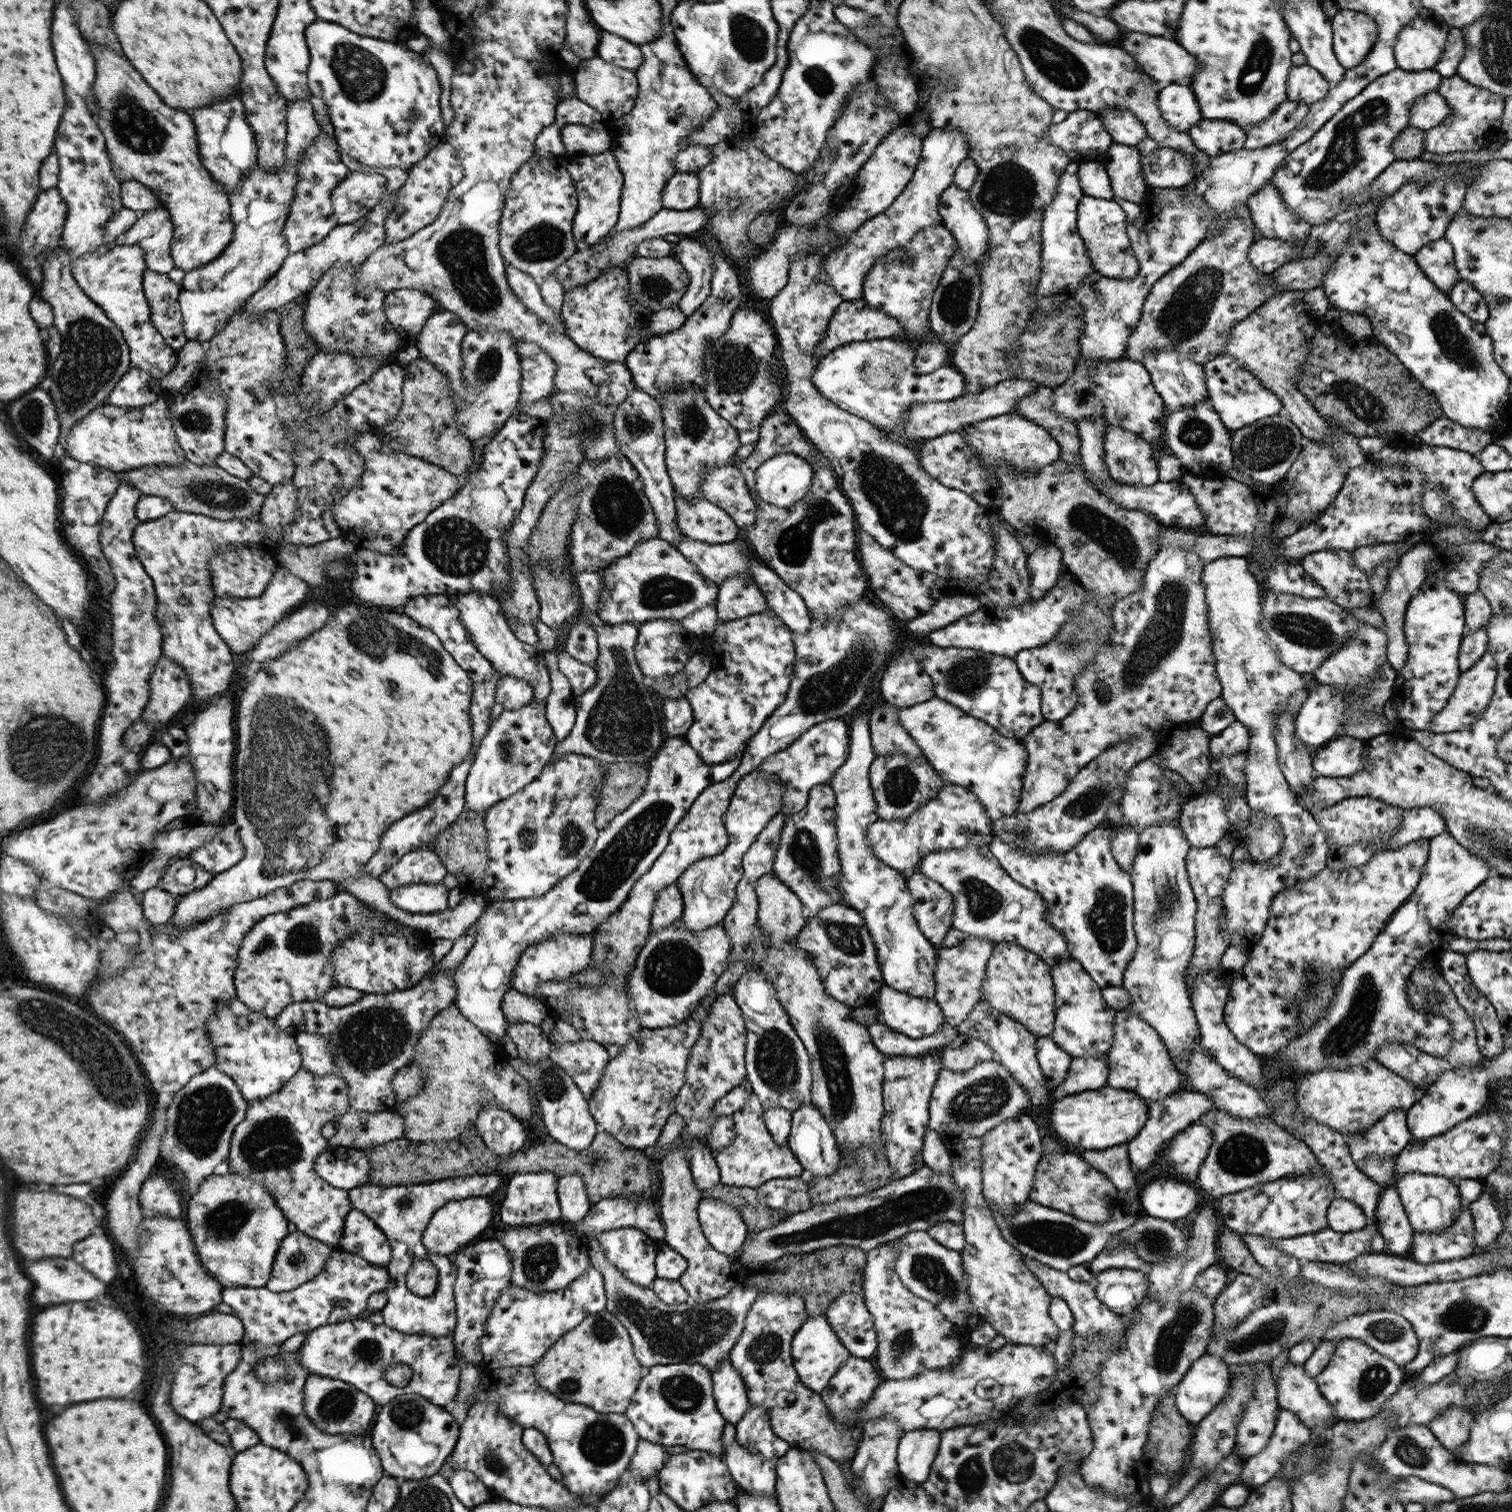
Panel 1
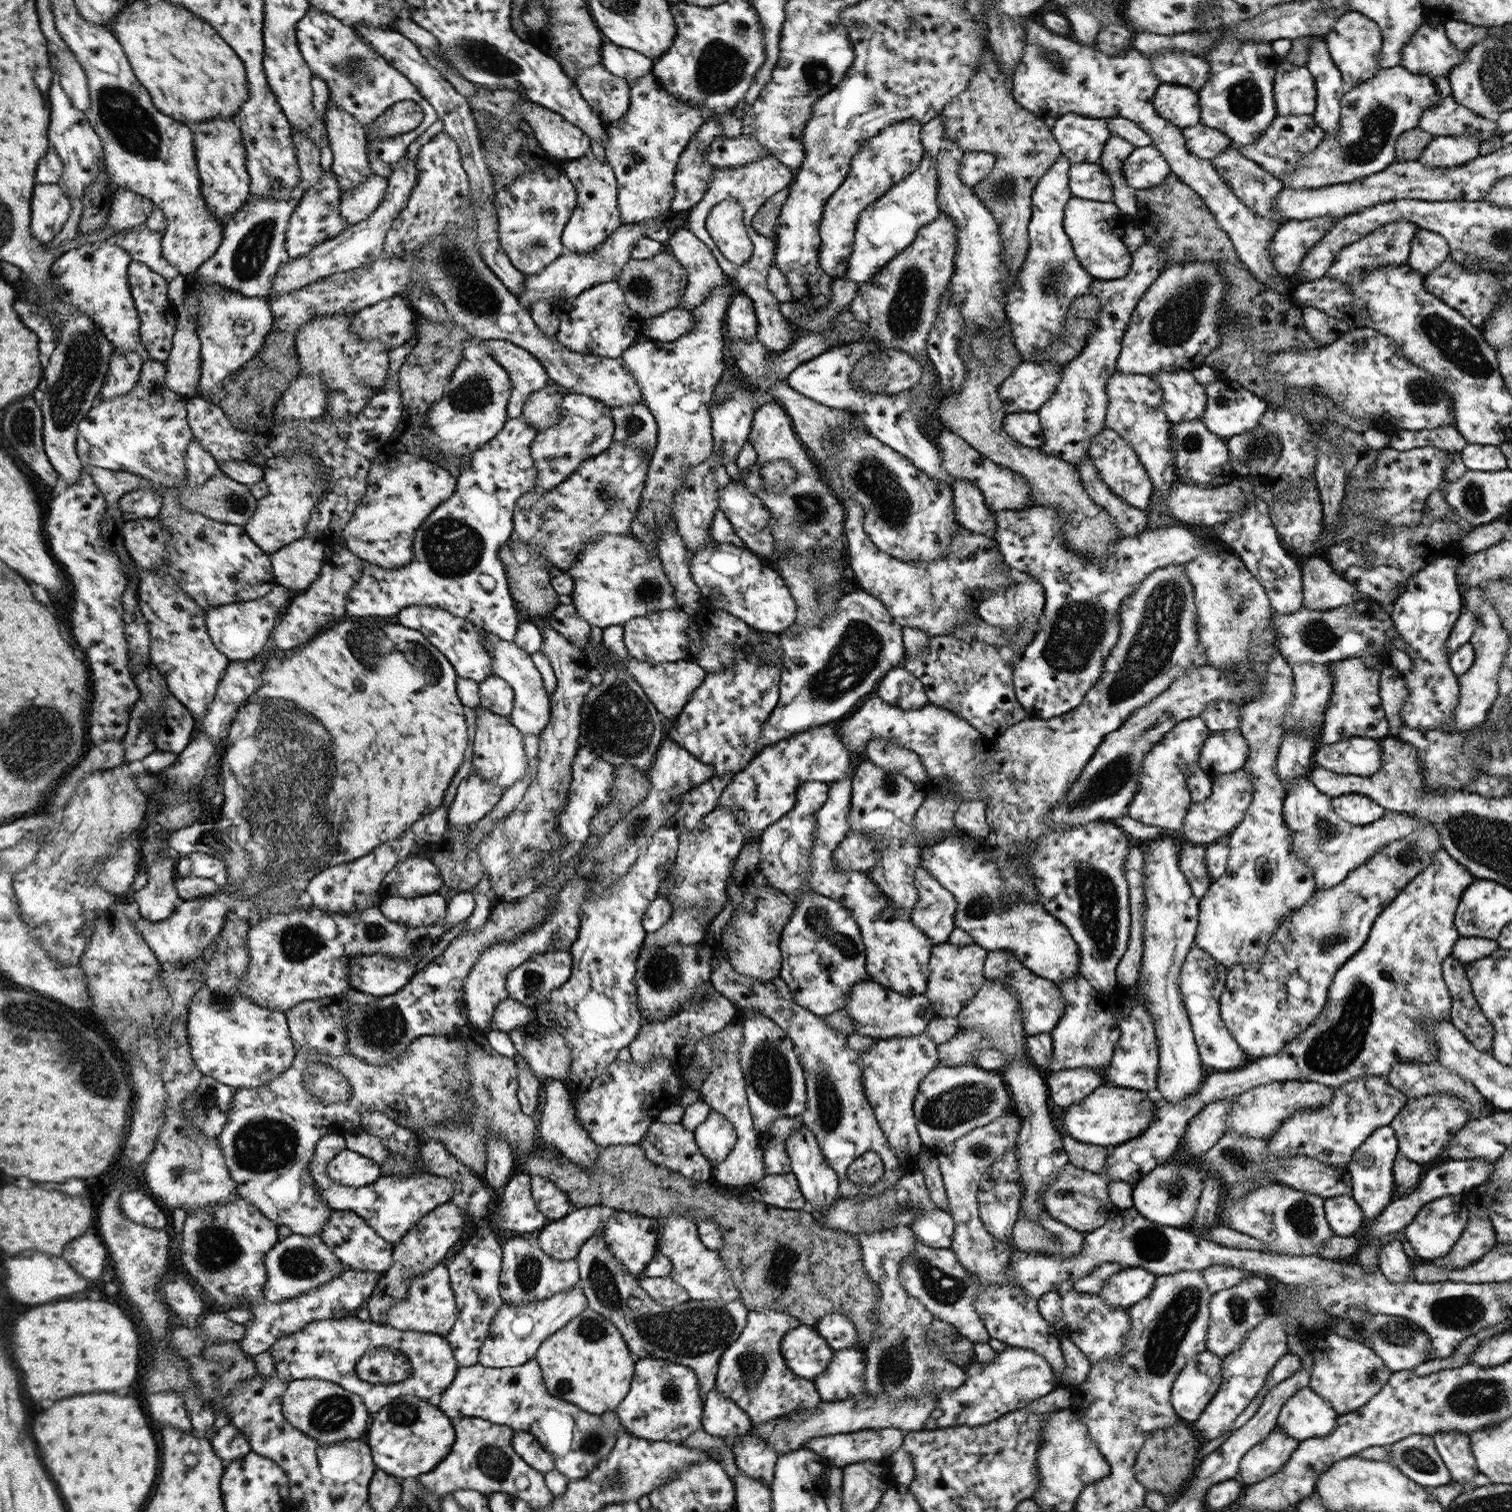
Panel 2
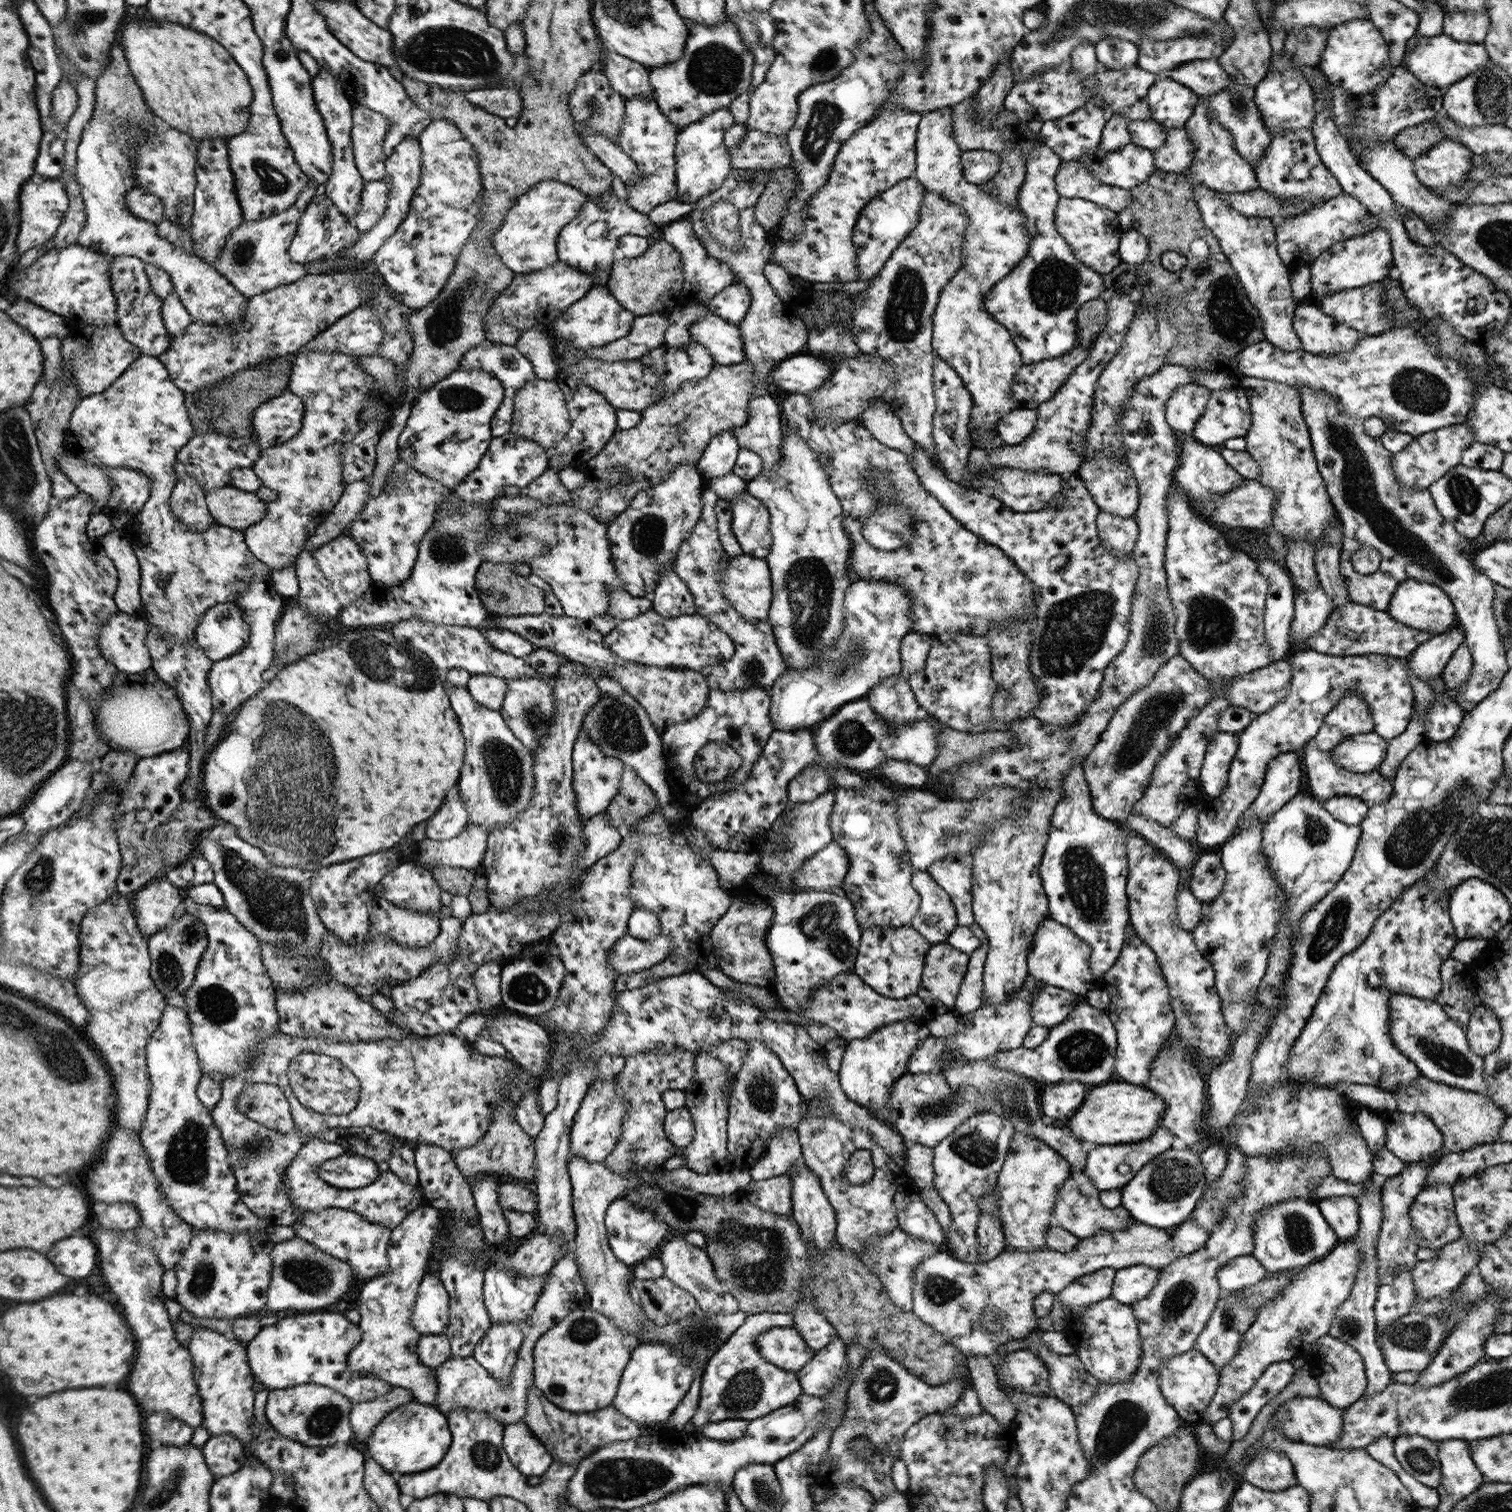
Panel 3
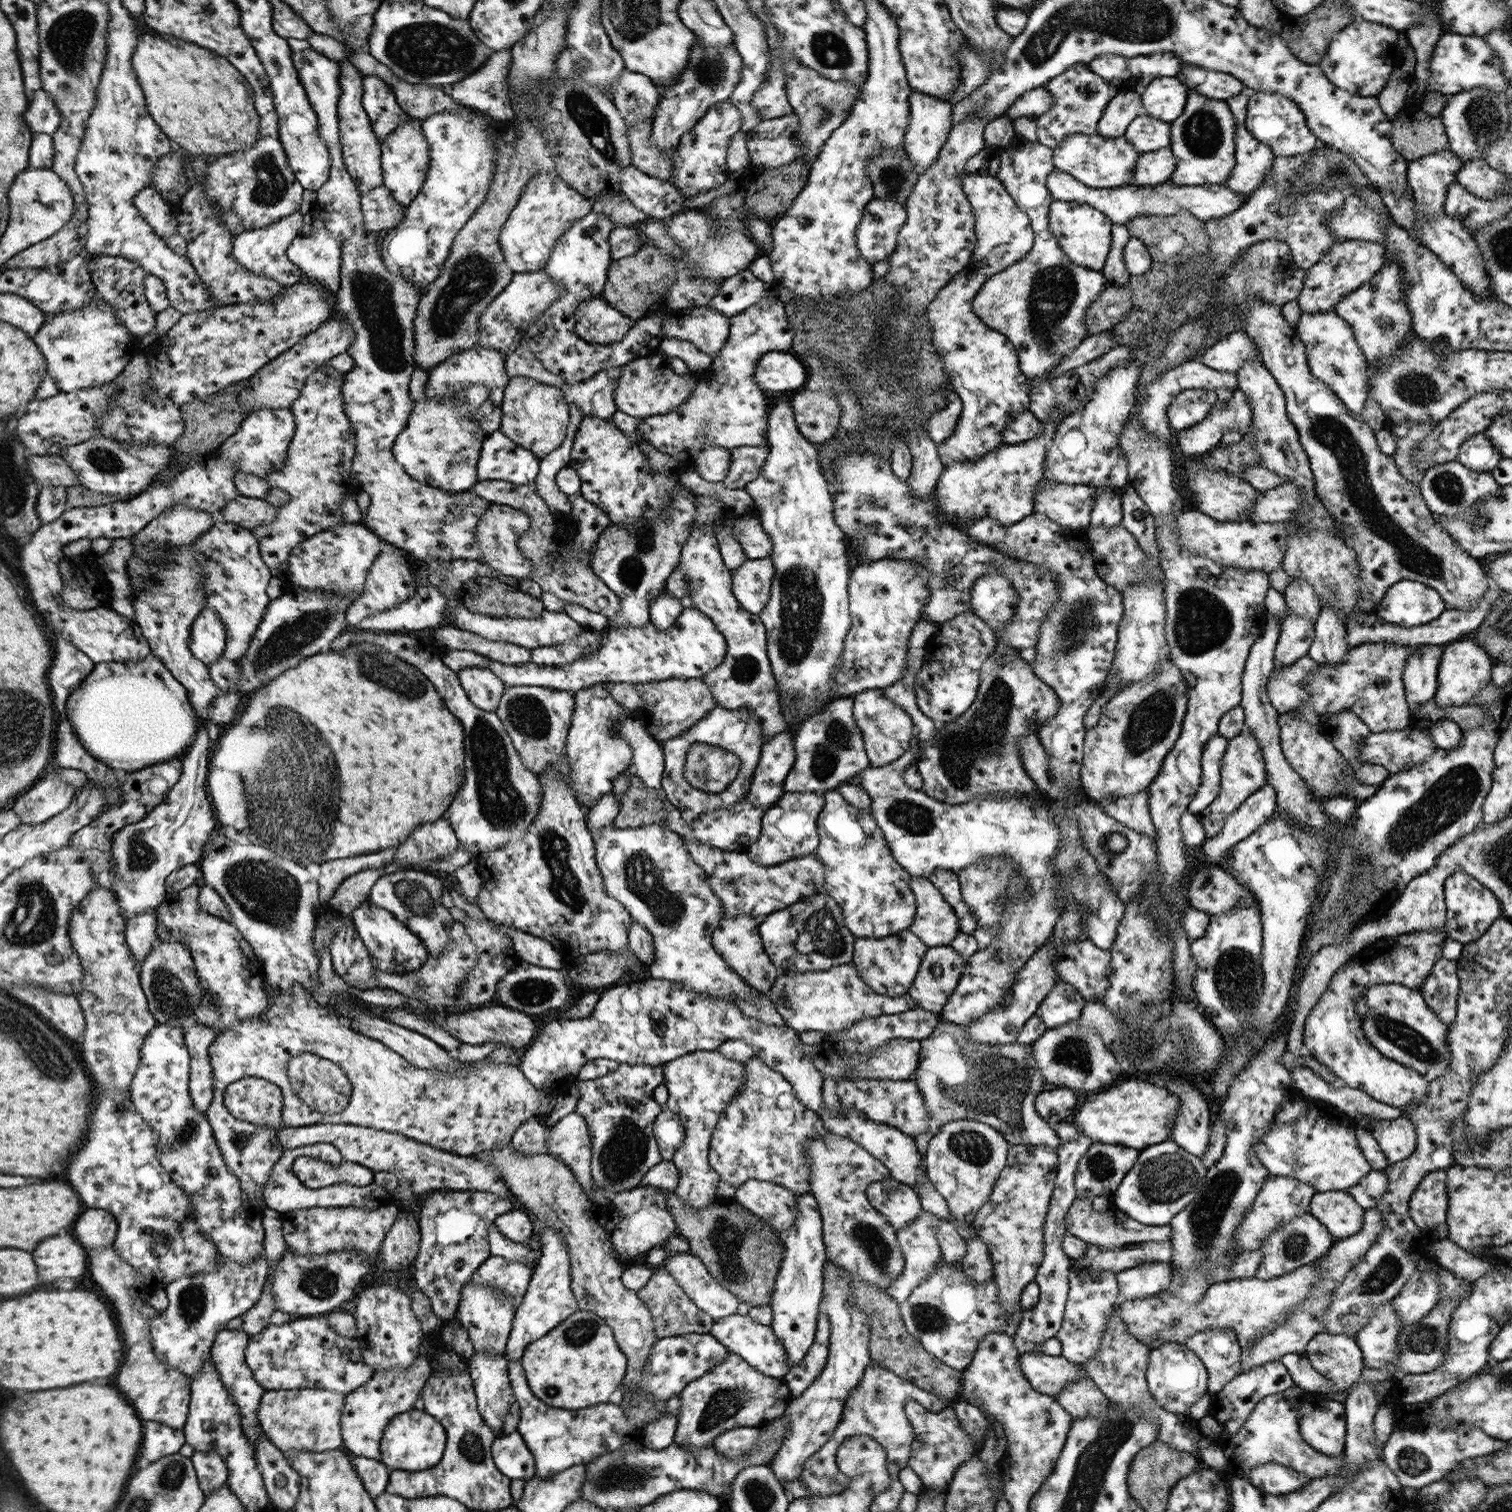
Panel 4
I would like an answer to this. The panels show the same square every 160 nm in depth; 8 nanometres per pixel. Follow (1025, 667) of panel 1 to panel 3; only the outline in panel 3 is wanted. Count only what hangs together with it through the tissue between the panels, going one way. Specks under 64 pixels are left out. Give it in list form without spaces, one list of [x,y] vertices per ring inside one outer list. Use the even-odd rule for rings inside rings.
[[[915,444],[911,467],[915,469],[915,473],[919,476],[922,486],[931,493],[934,498],[937,498],[940,504],[942,504],[956,520],[959,520],[964,525],[964,528],[967,528],[972,534],[979,536],[984,542],[1000,548],[1000,550],[1004,552],[1005,555],[1008,555],[1008,558],[1028,577],[1030,584],[1032,584],[1034,588],[1034,609],[1036,610],[1036,620],[1034,620],[1034,630],[1032,634],[1033,642],[1031,644],[1031,654],[1028,664],[1030,664],[1031,673],[1041,686],[1041,703],[1031,710],[1030,716],[1054,728],[1058,725],[1062,725],[1062,727],[1072,727],[1072,725],[1076,723],[1076,719],[1085,712],[1089,704],[1095,699],[1095,696],[1102,686],[1105,669],[1112,663],[1112,660],[1116,659],[1116,656],[1119,656],[1119,653],[1124,649],[1126,641],[1128,640],[1130,633],[1131,603],[1134,598],[1134,590],[1136,590],[1136,580],[1138,580],[1139,577],[1139,566],[1133,559],[1133,553],[1128,554],[1124,559],[1124,556],[1115,556],[1115,553],[1110,554],[1107,552],[1106,548],[1100,544],[1100,537],[1096,526],[1096,517],[1100,510],[1096,506],[1096,503],[1093,502],[1092,495],[1089,493],[1086,485],[1081,481],[1078,474],[1071,474],[1068,476],[1068,479],[1072,481],[1073,491],[1071,493],[1061,493],[1059,498],[1053,500],[1046,508],[1042,508],[1036,512],[1014,512],[996,497],[984,495],[982,492],[976,491],[973,488],[964,488],[960,483],[954,482],[942,469],[940,463],[936,461],[936,458],[929,456],[926,448],[923,448],[920,444]]]

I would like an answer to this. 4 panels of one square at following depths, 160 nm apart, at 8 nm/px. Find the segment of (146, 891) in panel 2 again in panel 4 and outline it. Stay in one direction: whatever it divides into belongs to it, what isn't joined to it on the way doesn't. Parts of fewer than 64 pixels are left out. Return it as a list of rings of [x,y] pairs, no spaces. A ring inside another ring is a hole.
[[[157,909],[126,920],[125,941],[138,960],[136,969],[141,969],[145,956],[153,949],[157,938]]]

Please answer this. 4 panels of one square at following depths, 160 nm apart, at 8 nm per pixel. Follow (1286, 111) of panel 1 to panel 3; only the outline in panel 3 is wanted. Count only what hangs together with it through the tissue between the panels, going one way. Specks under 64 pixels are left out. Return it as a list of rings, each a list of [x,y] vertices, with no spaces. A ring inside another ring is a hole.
[[[1308,128],[1280,131],[1276,137],[1271,136],[1270,145],[1264,157],[1258,161],[1255,172],[1260,190],[1269,192],[1272,196],[1295,198],[1305,206],[1311,206],[1311,202],[1320,204],[1344,194],[1338,180],[1326,169],[1318,155],[1316,139],[1312,129]]]

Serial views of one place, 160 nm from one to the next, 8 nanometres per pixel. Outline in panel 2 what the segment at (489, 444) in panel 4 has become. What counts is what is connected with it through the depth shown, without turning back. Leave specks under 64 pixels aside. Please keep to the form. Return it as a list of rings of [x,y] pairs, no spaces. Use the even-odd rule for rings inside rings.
[[[523,416],[507,419],[503,430],[486,446],[476,451],[471,462],[459,473],[455,494],[439,504],[416,531],[413,544],[415,558],[410,564],[384,569],[368,560],[361,560],[362,572],[356,585],[348,592],[346,613],[360,619],[395,619],[406,608],[428,606],[444,609],[449,614],[469,621],[477,629],[484,629],[486,633],[499,636],[502,640],[514,640],[520,630],[519,608],[510,595],[506,573],[498,554],[514,534],[514,512],[518,500],[536,486],[539,469],[535,457],[531,455],[531,444],[537,434],[537,429],[532,428]],[[482,575],[492,576],[492,580],[496,582],[492,592],[480,585]]]

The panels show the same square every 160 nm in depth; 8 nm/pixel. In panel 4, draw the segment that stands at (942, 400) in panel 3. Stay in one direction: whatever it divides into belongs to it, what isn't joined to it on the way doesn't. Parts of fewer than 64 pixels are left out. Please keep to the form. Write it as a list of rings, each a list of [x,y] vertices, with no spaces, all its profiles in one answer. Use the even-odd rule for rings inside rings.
[[[956,392],[946,393],[948,401],[944,408],[939,408],[928,419],[931,439],[939,445],[943,443],[949,436],[952,436],[956,428],[958,419],[962,412],[962,401]]]

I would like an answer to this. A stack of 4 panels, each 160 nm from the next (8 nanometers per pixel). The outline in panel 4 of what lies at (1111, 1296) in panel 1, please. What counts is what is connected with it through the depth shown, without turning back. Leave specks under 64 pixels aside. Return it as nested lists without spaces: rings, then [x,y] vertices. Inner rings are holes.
[[[1147,1262],[1134,1268],[1117,1272],[1119,1288],[1118,1303],[1125,1300],[1145,1299],[1162,1294],[1172,1282],[1173,1270],[1170,1262]]]

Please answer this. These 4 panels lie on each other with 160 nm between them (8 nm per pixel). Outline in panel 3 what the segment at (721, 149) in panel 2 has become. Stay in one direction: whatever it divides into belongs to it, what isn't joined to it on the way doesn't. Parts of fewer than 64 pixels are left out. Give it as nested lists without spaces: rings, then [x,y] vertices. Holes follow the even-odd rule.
[[[748,131],[744,141],[729,152],[734,170],[776,170],[792,165],[790,146],[760,131]]]

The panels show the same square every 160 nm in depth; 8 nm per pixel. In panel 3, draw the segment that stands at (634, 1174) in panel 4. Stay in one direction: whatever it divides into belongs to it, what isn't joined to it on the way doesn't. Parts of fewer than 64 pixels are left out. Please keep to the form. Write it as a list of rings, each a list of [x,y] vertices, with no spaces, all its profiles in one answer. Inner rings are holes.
[[[674,1047],[656,1052],[641,1052],[639,1055],[625,1057],[624,1070],[616,1075],[616,1095],[618,1099],[628,1101],[626,1114],[622,1119],[622,1134],[618,1138],[616,1148],[608,1154],[604,1162],[611,1171],[620,1175],[632,1175],[635,1168],[662,1166],[664,1169],[685,1167],[685,1157],[682,1149],[676,1149],[666,1133],[664,1119],[667,1114],[662,1095],[667,1090],[687,1090],[695,1086],[694,1060],[696,1054],[684,1048]]]

